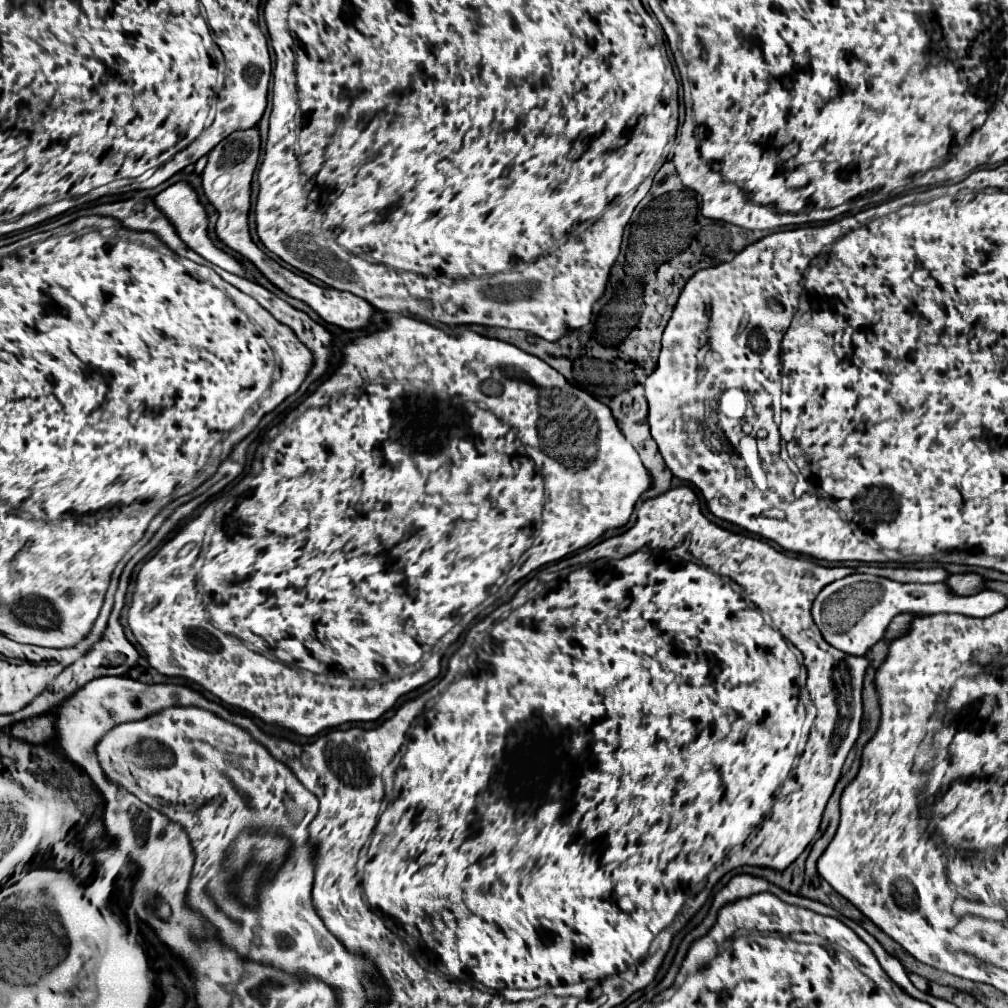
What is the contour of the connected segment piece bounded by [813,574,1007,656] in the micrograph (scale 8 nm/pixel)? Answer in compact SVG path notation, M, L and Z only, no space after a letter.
M851 574L825 586L813 602L813 620L823 638L853 656L863 656L877 640L883 638L889 622L903 612L913 614L937 614L957 612L965 616L993 616L999 608L1007 606L1007 598L995 590L983 590L973 596L959 596L947 584L901 584L889 578L871 574Z

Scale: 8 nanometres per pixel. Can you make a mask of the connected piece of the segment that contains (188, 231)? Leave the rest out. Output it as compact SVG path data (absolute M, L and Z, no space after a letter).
M181 180L181 182L171 184L169 188L165 188L163 192L159 192L159 194L155 196L155 204L157 204L157 208L171 220L171 224L177 228L177 234L181 236L181 240L183 240L193 252L197 252L197 254L203 256L207 262L211 262L211 264L215 264L215 266L219 266L219 268L223 268L223 270L227 270L227 272L231 272L231 274L237 274L237 276L247 278L247 280L255 280L253 274L251 274L239 260L235 260L231 254L223 252L221 248L217 248L217 246L211 242L211 238L207 236L207 224L209 224L209 222L207 222L207 212L205 212L205 208L199 204L197 192L191 188L189 182Z

